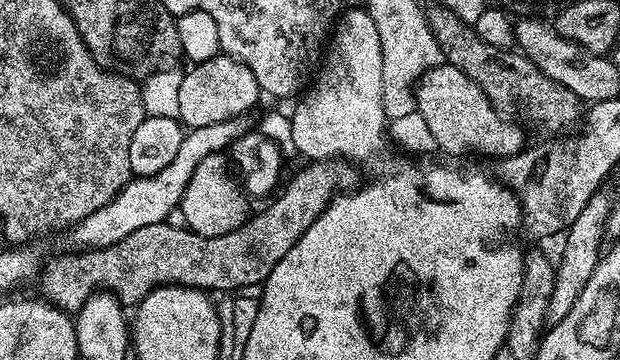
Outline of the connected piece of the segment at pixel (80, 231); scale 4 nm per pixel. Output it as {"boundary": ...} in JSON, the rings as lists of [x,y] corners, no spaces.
{"boundary":[[[247,116],[235,117],[222,123],[210,123],[210,127],[188,129],[182,139],[182,147],[178,147],[178,155],[174,155],[174,159],[170,159],[170,163],[166,163],[162,171],[149,177],[133,176],[132,180],[120,188],[118,195],[114,195],[114,199],[106,203],[106,207],[98,207],[94,215],[86,215],[86,219],[72,226],[70,236],[76,244],[73,246],[80,251],[101,249],[126,239],[126,235],[130,235],[130,231],[138,231],[138,227],[150,227],[150,223],[167,221],[171,212],[180,208],[183,193],[198,163],[208,155],[223,154],[231,141],[239,142],[241,137],[249,132],[248,120]]]}

